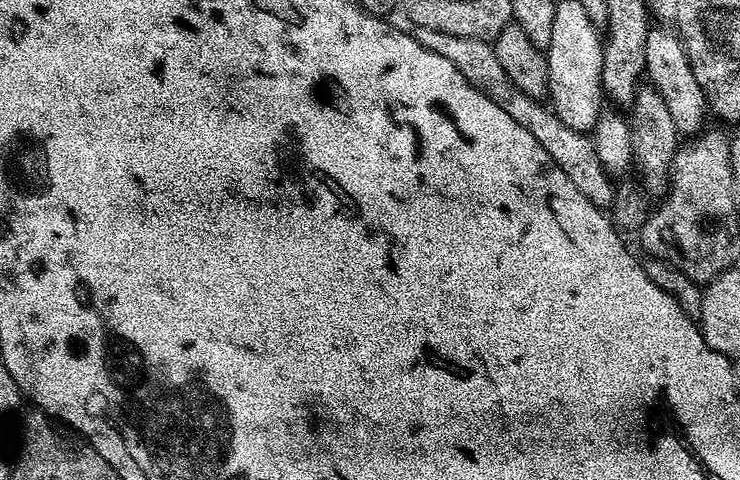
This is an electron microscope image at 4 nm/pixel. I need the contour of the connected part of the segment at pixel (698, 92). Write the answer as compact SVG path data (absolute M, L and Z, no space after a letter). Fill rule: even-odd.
M649 27L646 34L644 62L647 79L652 79L649 80L651 87L656 88L658 94L662 94L662 102L666 102L666 110L670 110L670 118L676 120L677 133L684 138L691 137L704 120L706 97L702 86L698 86L698 78L694 78L694 70L690 70L690 58L686 54L684 44L671 27Z

